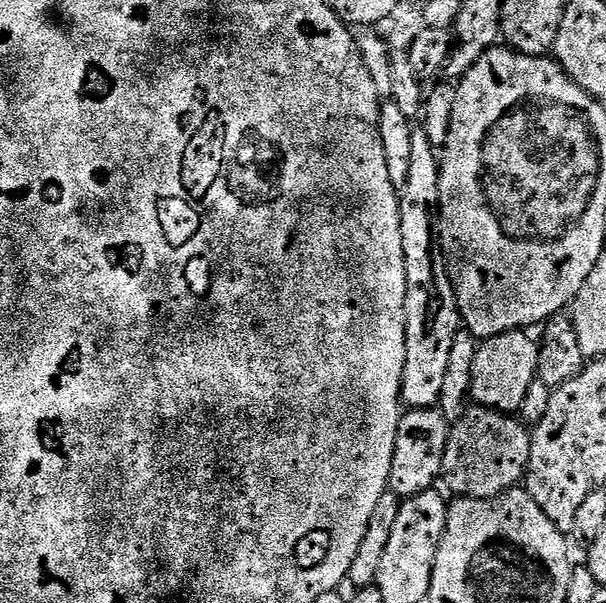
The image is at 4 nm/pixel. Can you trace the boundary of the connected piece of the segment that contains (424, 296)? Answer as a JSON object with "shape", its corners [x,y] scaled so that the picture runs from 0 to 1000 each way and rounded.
{"shape":[[[700,423],[700,436],[670,436],[670,612],[660,660],[673,678],[718,677],[724,670],[729,632],[736,632],[739,607],[754,580],[752,554],[762,549],[759,507],[746,499],[733,511],[719,498],[719,439],[723,423]]]}

